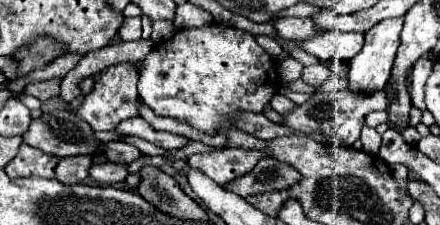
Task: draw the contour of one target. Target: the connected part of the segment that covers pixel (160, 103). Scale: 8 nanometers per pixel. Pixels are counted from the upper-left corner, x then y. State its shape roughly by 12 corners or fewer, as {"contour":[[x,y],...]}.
{"contour":[[222,23],[142,61],[138,95],[204,133],[276,95],[272,57]]}

